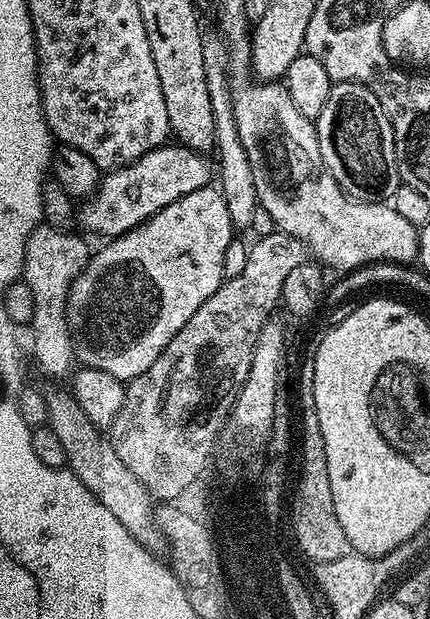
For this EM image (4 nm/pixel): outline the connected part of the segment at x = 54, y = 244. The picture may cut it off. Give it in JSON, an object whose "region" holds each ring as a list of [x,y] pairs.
{"region":[[[41,226],[28,239],[28,250],[24,258],[22,280],[34,298],[34,314],[30,325],[32,352],[41,370],[48,376],[71,377],[78,364],[74,337],[68,327],[66,305],[72,281],[88,265],[90,247],[83,240],[83,235],[75,236],[74,233],[72,230]]]}

